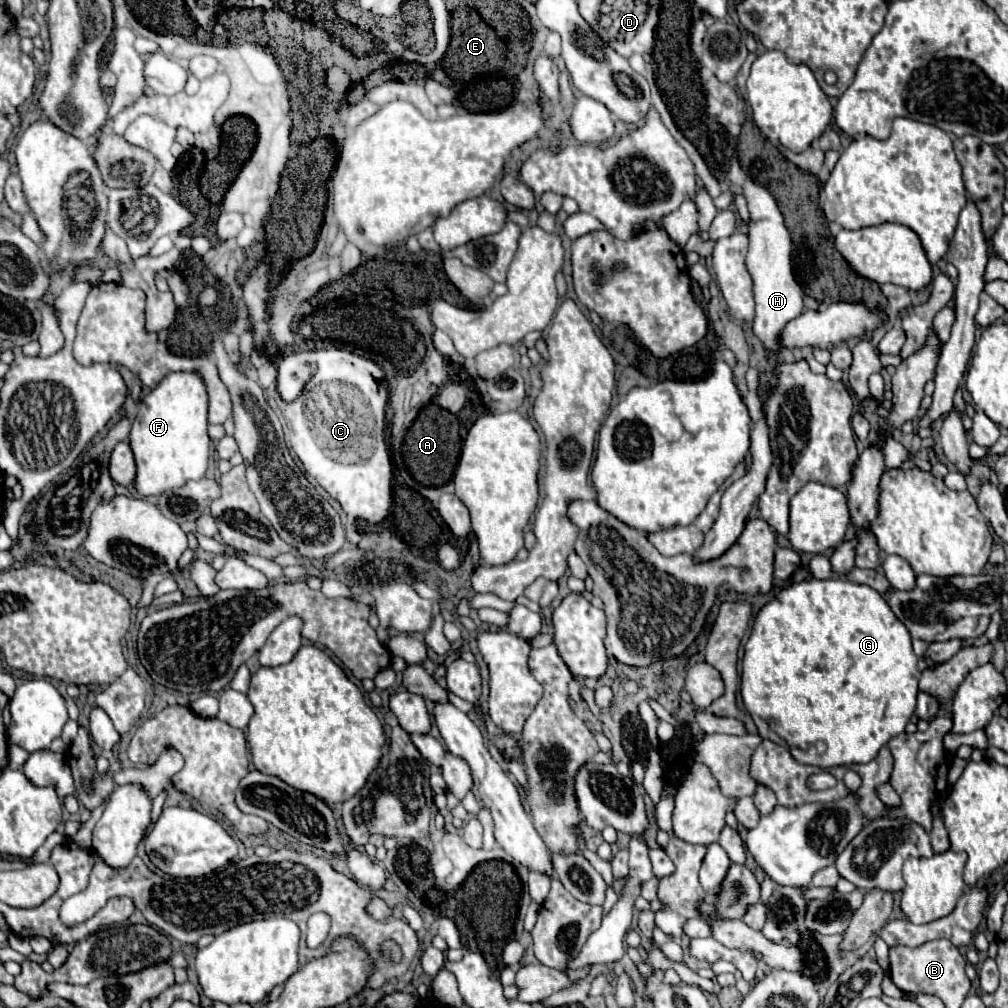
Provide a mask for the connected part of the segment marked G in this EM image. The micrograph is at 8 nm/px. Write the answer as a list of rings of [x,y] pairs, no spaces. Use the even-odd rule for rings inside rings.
[[[834,577],[834,579],[806,579],[800,583],[792,583],[786,589],[780,589],[772,601],[768,601],[756,615],[752,623],[750,637],[744,645],[744,659],[742,659],[742,683],[740,683],[740,693],[742,701],[746,705],[746,711],[752,715],[758,733],[762,739],[770,739],[774,743],[782,743],[788,747],[802,763],[818,766],[822,769],[838,767],[838,765],[852,765],[852,763],[868,763],[874,759],[874,755],[884,747],[892,737],[904,733],[906,723],[910,721],[914,709],[916,709],[916,695],[918,695],[918,657],[912,651],[912,641],[910,633],[904,627],[904,623],[892,613],[890,605],[886,599],[876,593],[868,585],[852,583],[844,577]]]

